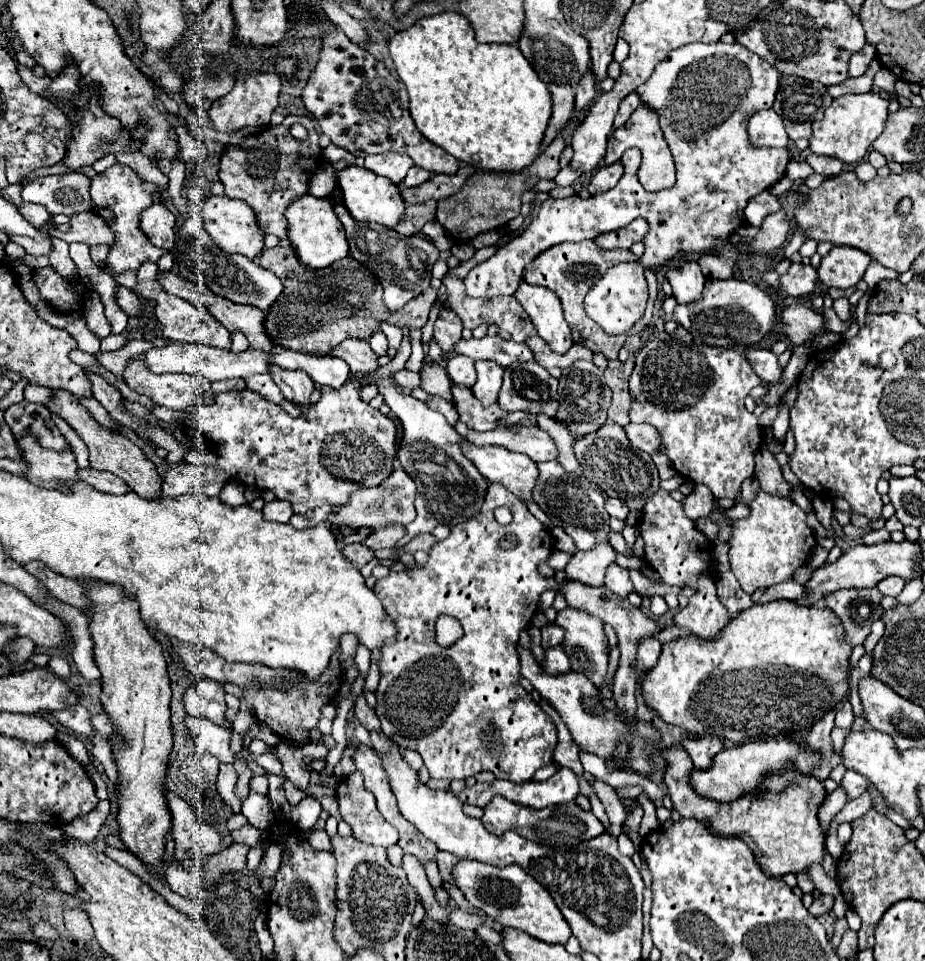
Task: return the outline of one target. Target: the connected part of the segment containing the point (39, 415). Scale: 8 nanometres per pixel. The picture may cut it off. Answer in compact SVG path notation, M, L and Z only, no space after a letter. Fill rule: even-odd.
M22 400L20 404L10 406L4 412L4 418L16 438L34 434L34 436L40 436L40 444L44 448L52 448L52 450L70 448L62 436L62 432L52 422L52 414L44 404L32 404L32 402Z

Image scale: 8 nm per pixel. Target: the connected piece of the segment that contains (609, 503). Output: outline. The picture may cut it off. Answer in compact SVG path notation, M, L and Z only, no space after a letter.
M608 498L606 500L606 512L610 514L610 516L614 516L614 518L618 518L618 520L626 520L626 516L628 516L628 508L626 508L626 504L622 502L622 500L618 500L618 498Z

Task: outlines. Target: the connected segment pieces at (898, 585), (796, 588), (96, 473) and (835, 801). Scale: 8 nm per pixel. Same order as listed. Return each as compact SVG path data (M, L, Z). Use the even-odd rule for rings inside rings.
M890 576L890 578L884 578L880 584L878 584L878 590L884 594L884 596L898 596L904 588L904 580L902 578L896 578L896 576Z
M784 580L782 584L778 584L778 586L770 586L764 594L762 594L762 598L758 600L760 604L766 604L766 602L774 602L774 600L798 600L798 598L802 598L806 594L806 588L802 586L802 584L798 584L798 582L794 582L794 580Z
M78 468L78 476L80 476L80 480L84 480L86 484L94 486L100 492L124 494L124 492L130 490L128 484L122 478L118 478L110 472L100 472L100 470L94 470L94 468Z
M838 786L832 794L828 794L828 798L820 804L820 808L818 808L818 822L820 822L824 838L828 838L828 834L830 834L830 822L842 810L844 804L846 804L846 792L844 792L842 786Z

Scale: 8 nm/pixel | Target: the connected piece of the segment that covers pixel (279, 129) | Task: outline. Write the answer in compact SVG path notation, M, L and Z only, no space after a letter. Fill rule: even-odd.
M286 116L282 124L264 128L260 134L252 136L252 144L248 146L230 146L222 154L220 162L220 180L226 188L228 198L244 200L256 214L258 226L266 234L274 234L280 240L286 238L286 206L308 194L308 180L320 168L322 148L318 146L318 132L314 128L314 120L308 116ZM300 122L308 130L306 140L296 140L290 134L290 126Z

